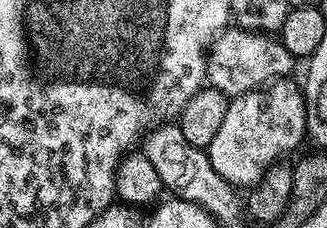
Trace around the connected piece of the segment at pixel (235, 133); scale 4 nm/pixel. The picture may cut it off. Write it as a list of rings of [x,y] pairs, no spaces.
[[[279,80],[261,90],[253,90],[247,94],[241,94],[239,98],[230,98],[230,107],[224,116],[224,120],[220,123],[220,132],[216,132],[216,137],[213,138],[212,144],[208,148],[208,153],[210,155],[212,168],[216,168],[216,172],[220,172],[220,176],[224,176],[224,180],[228,180],[235,186],[235,188],[249,188],[257,185],[262,177],[265,176],[265,174],[269,172],[275,164],[281,163],[283,159],[285,159],[282,158],[285,154],[292,153],[293,150],[301,144],[302,137],[307,137],[306,115],[308,111],[306,109],[306,96],[301,85],[296,86],[290,81],[292,80]]]

